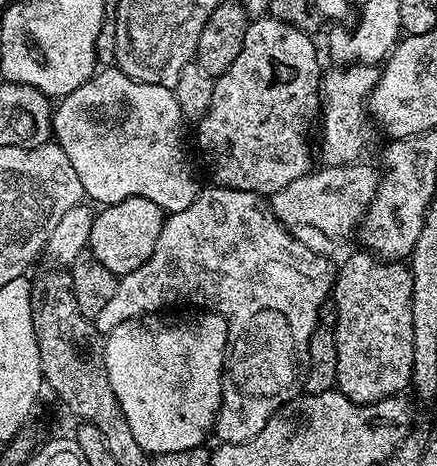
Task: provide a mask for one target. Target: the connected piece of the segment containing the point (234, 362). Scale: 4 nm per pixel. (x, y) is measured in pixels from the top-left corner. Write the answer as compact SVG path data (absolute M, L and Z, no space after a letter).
M209 184L206 190L205 187L198 189L196 200L191 204L187 204L186 209L169 214L166 217L163 232L159 232L159 240L155 240L155 252L151 252L151 256L147 256L147 260L143 264L139 264L139 268L135 268L135 272L120 275L115 288L115 296L111 296L111 300L103 307L99 312L99 316L95 319L97 329L101 331L102 335L106 335L127 320L143 318L147 314L165 312L168 306L177 306L180 302L186 302L189 306L197 306L193 308L204 308L214 314L221 314L227 320L227 328L229 329L225 371L219 376L221 407L217 413L217 425L215 427L215 438L218 438L216 441L221 444L250 442L256 434L263 432L263 424L267 424L267 420L271 420L281 407L286 406L289 401L298 397L304 391L305 373L309 367L311 336L319 329L317 317L319 316L320 302L330 297L335 281L334 267L329 267L330 259L324 254L311 252L311 248L307 248L307 244L299 244L299 240L295 240L295 236L291 236L281 227L280 222L267 209L266 203L264 206L257 197L258 195L252 190L232 190L226 186L216 184Z

